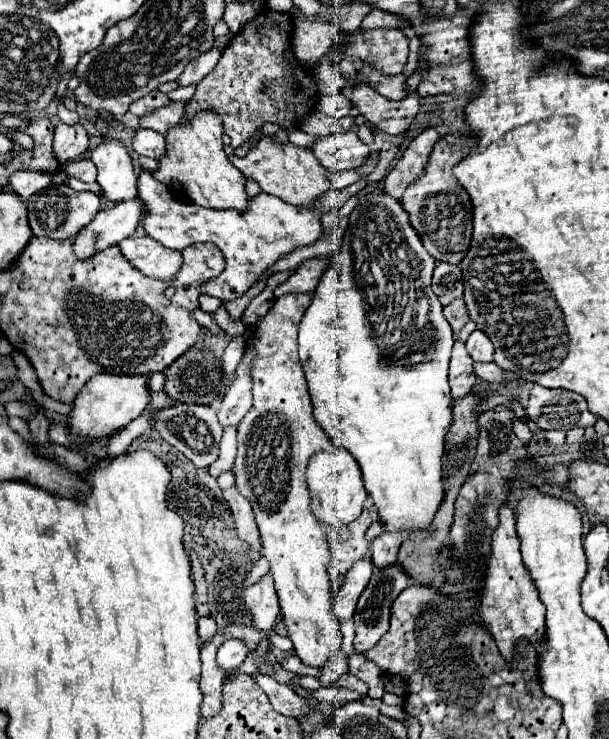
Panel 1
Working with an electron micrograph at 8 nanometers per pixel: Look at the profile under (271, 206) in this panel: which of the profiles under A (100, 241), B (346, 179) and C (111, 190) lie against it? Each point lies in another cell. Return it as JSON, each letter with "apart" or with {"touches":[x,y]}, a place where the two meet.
{"A":{"touches":[144,207]},"B":{"touches":[347,186]},"C":{"touches":[137,186]}}

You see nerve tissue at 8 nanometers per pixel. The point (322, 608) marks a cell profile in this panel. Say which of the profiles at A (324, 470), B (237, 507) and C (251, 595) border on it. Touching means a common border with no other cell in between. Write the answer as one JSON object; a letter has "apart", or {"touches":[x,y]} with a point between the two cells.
{"A":{"touches":[310,504]},"B":{"touches":[253,515]},"C":{"touches":[276,592]}}

